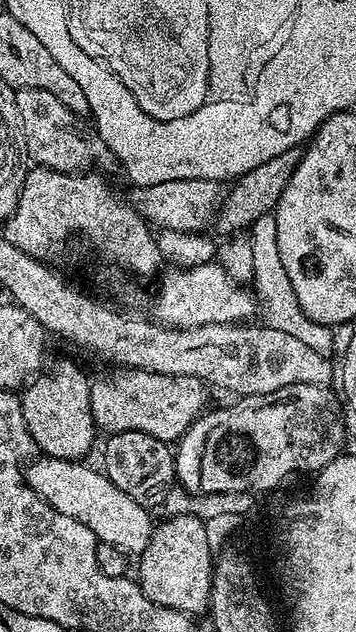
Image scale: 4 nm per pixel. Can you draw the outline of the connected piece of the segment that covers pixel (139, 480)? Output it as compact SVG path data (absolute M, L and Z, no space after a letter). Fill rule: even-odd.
M140 430L116 432L105 437L106 449L102 452L101 471L128 498L140 502L147 510L155 510L170 496L170 491L176 488L174 475L175 449L160 438L152 438L152 434L144 434Z

